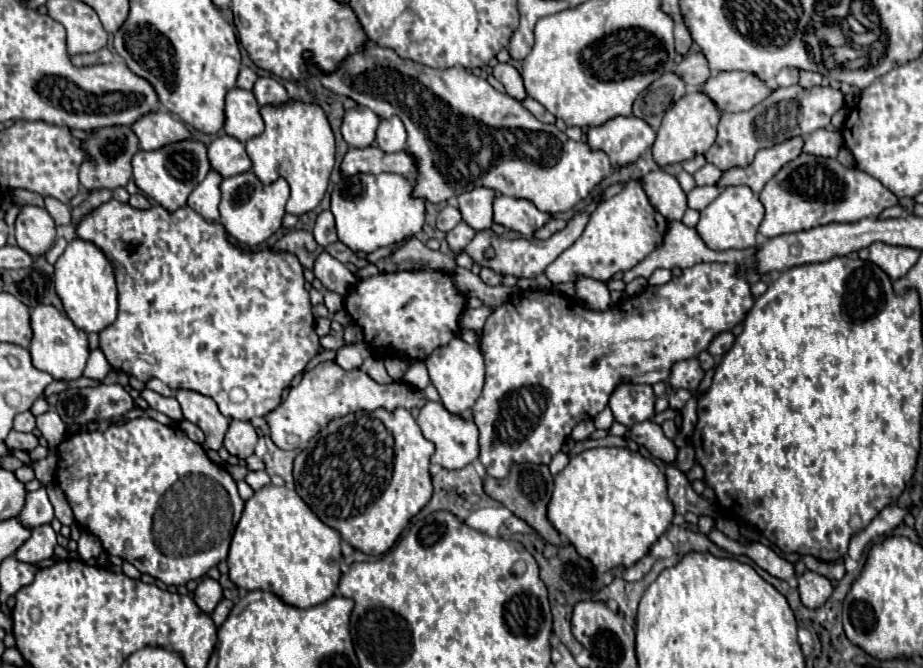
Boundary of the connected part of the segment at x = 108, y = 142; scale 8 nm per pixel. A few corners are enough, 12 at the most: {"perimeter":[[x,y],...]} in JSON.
{"perimeter":[[128,126],[84,142],[86,190],[116,190],[132,178],[138,138]]}

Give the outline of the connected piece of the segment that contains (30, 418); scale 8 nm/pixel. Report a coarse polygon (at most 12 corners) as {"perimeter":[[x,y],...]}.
{"perimeter":[[30,410],[16,414],[14,430],[32,432],[36,418]]}

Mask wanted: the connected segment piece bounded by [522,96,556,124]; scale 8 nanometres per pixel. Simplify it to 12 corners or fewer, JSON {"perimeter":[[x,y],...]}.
{"perimeter":[[530,96],[522,106],[542,122],[554,124],[554,116]]}

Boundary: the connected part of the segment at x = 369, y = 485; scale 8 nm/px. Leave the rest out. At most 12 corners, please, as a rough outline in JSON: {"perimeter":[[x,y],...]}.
{"perimeter":[[408,410],[332,420],[296,492],[380,556],[428,504],[432,442]]}

